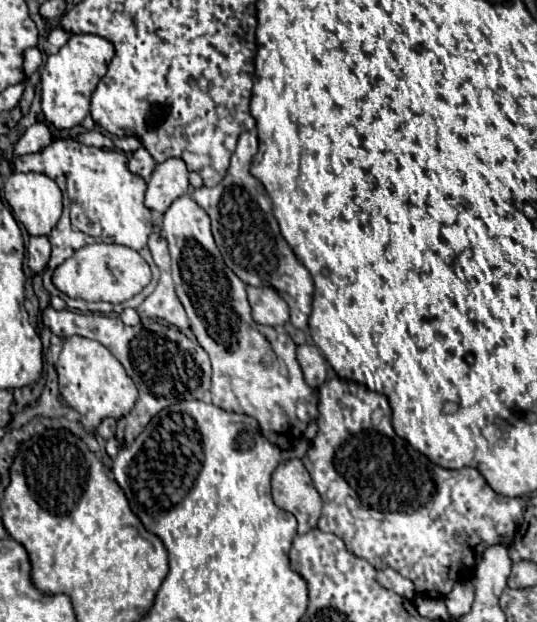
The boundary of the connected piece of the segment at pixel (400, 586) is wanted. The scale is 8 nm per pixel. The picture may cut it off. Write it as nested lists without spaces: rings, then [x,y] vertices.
[[[391,568],[379,570],[379,572],[377,572],[377,582],[379,582],[385,590],[391,590],[391,592],[407,598],[407,600],[413,600],[415,594],[417,594],[413,582],[407,580],[407,578],[403,578],[399,572],[395,572],[395,570],[391,570]]]

